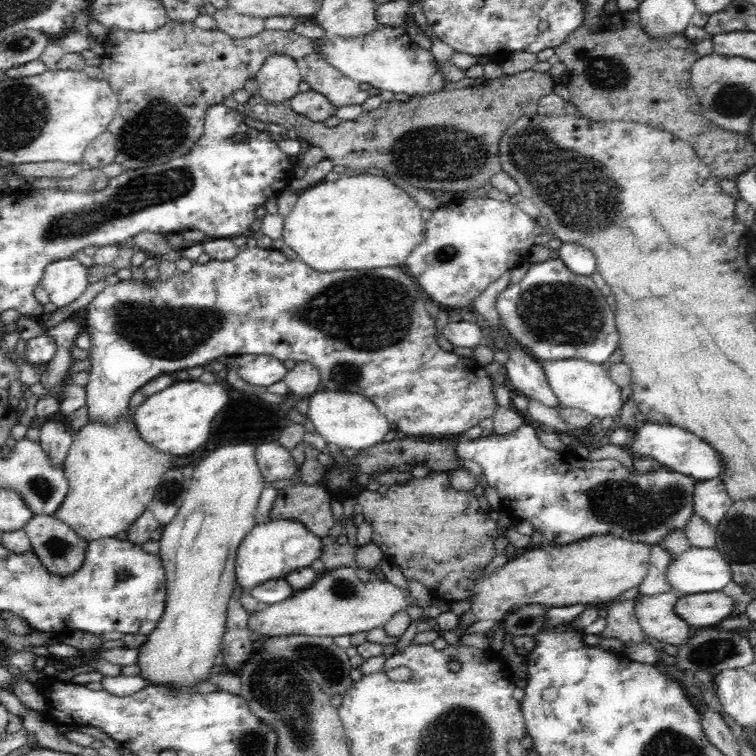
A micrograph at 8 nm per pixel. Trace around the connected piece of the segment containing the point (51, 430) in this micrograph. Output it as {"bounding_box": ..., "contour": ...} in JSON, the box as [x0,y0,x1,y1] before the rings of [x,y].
{"bounding_box":[39,420,73,470],"contour":[[[51,420],[39,428],[39,433],[40,445],[46,457],[50,457],[50,464],[62,470],[73,441],[73,430],[66,428],[64,422]]]}

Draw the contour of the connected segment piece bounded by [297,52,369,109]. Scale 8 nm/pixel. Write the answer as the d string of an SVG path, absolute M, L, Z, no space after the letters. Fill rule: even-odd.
M308 54L305 58L297 61L302 80L308 82L310 88L323 94L338 109L342 106L350 106L350 104L362 104L368 98L368 92L360 89L360 83L352 80L344 74L340 74L338 70L331 66L322 54Z

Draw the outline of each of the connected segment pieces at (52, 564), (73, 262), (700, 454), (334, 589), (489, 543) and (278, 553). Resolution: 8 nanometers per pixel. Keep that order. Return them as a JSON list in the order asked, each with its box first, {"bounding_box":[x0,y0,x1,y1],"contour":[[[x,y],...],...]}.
[{"bounding_box":[23,515,88,574],"contour":[[[35,515],[23,530],[50,574],[74,574],[82,566],[88,543],[72,526],[52,515]]]},{"bounding_box":[41,255,89,309],"contour":[[[75,255],[46,266],[41,285],[49,294],[49,302],[55,304],[58,309],[70,304],[70,302],[74,302],[86,290],[86,286],[89,285],[88,279],[86,279],[88,269],[83,266]]]},{"bounding_box":[628,422,725,482],"contour":[[[646,422],[638,428],[629,446],[631,449],[628,451],[631,455],[651,457],[656,466],[689,475],[696,482],[722,478],[722,470],[725,469],[724,458],[721,458],[721,454],[718,454],[714,447],[698,438],[698,435],[679,426]]]},{"bounding_box":[248,566,414,640],"contour":[[[343,566],[329,569],[324,576],[304,590],[295,591],[284,602],[268,605],[264,610],[254,612],[248,620],[251,632],[261,634],[265,640],[273,636],[306,635],[306,636],[346,636],[356,632],[368,632],[372,628],[382,628],[392,617],[406,611],[408,602],[414,604],[412,598],[403,588],[384,582],[360,582],[356,568]]]},{"bounding_box":[357,471,499,604],"contour":[[[430,471],[425,478],[412,478],[408,484],[389,486],[384,495],[364,488],[357,496],[362,506],[364,521],[371,522],[372,543],[376,543],[385,556],[397,564],[408,580],[422,582],[435,599],[451,604],[470,596],[470,576],[478,578],[478,568],[482,570],[496,554],[494,542],[499,537],[497,523],[487,512],[480,509],[479,498],[474,491],[458,491],[451,486],[449,474]]]},{"bounding_box":[235,519,322,591],"contour":[[[272,519],[268,522],[262,522],[262,524],[256,524],[240,544],[235,560],[235,584],[248,591],[254,588],[254,586],[260,586],[263,582],[274,579],[284,579],[290,572],[310,566],[314,560],[320,558],[321,554],[322,538],[310,533],[310,531],[297,520]]]}]

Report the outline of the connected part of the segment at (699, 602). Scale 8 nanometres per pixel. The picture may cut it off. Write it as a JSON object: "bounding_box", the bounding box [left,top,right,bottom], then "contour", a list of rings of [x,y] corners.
{"bounding_box":[674,590,735,630],"contour":[[[722,590],[680,595],[674,613],[686,621],[692,630],[706,629],[735,616],[735,602]]]}

